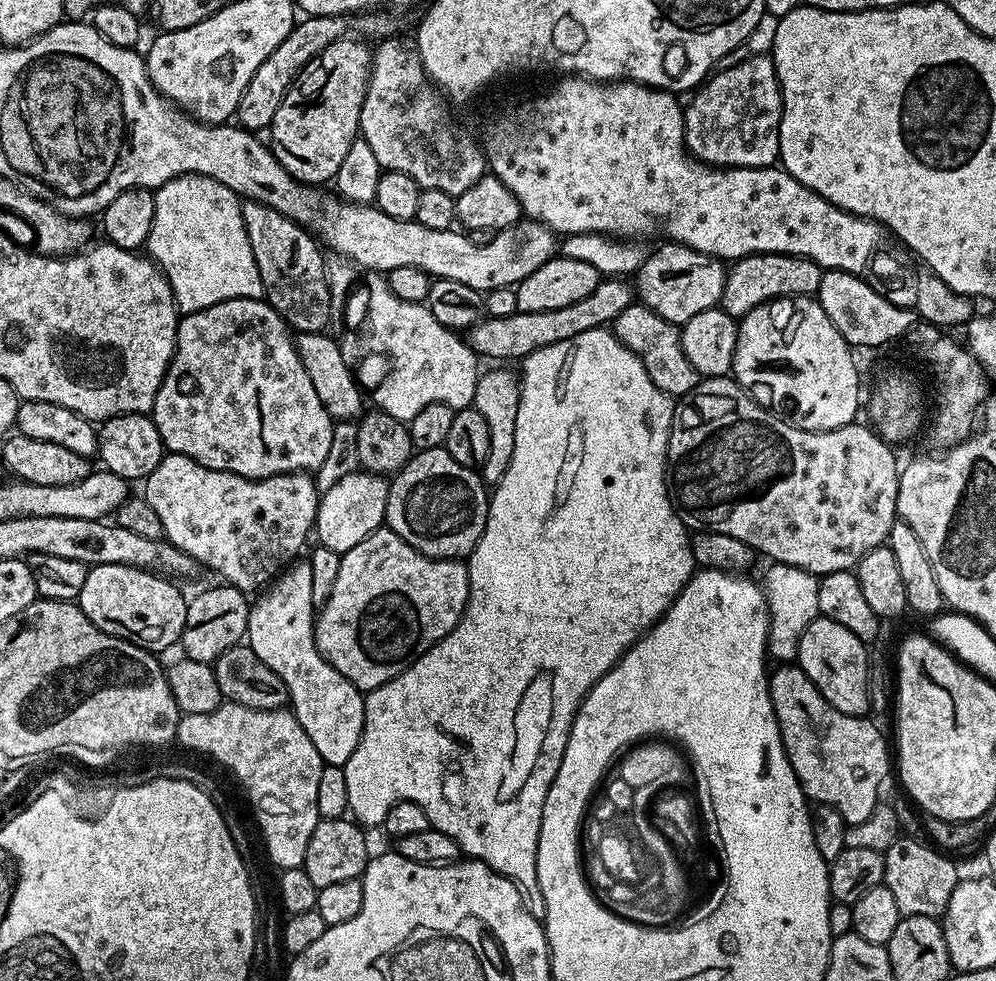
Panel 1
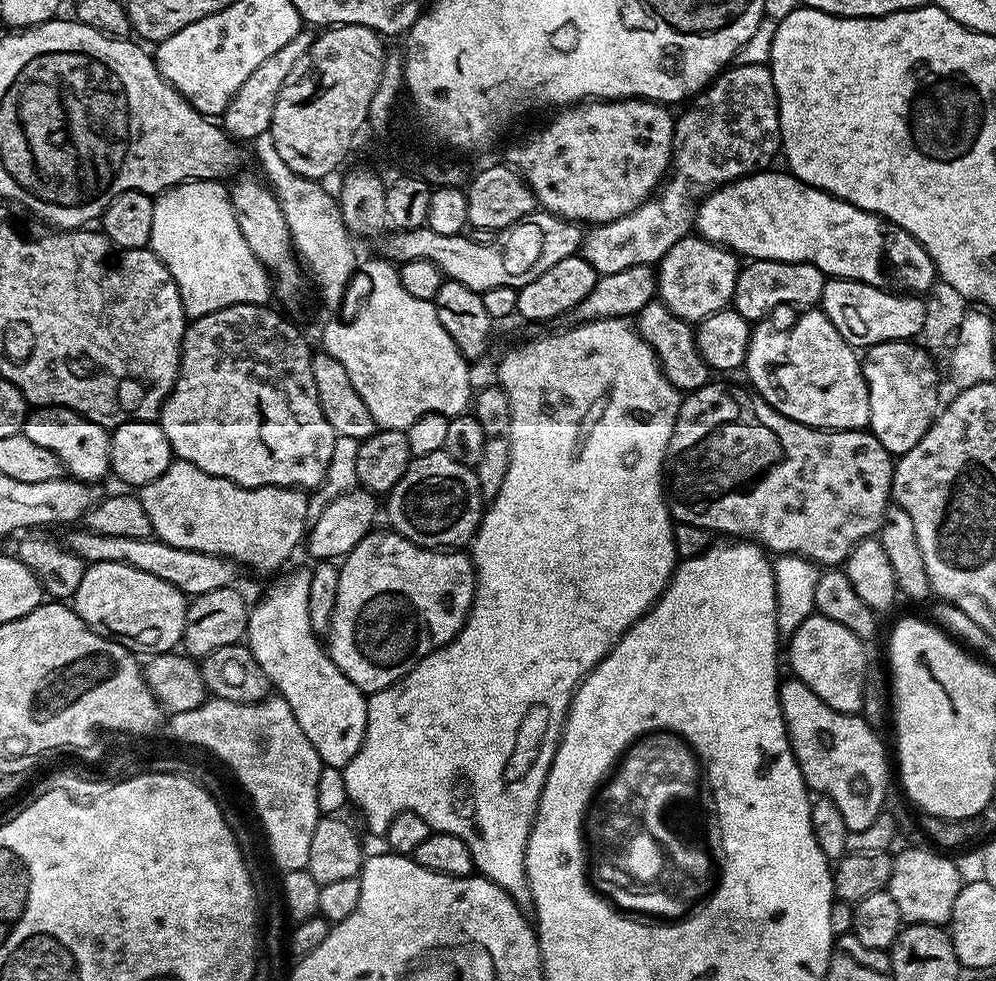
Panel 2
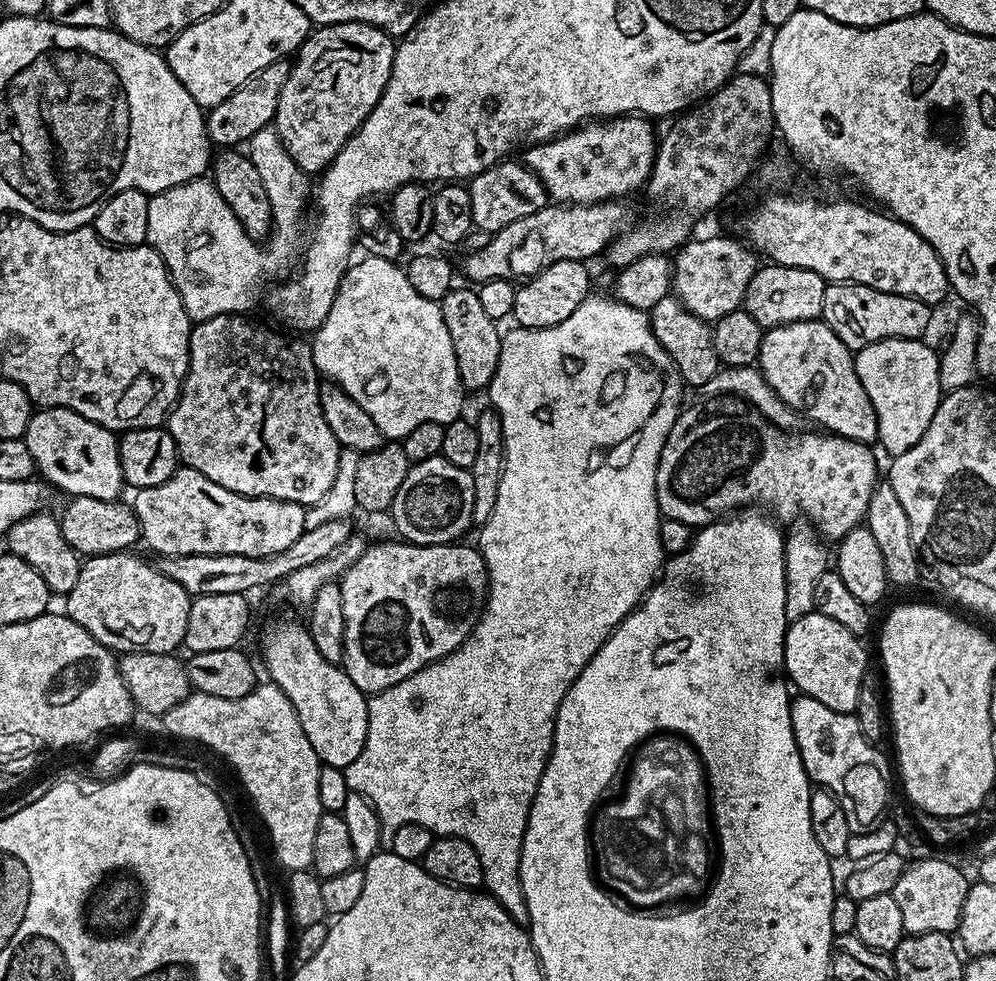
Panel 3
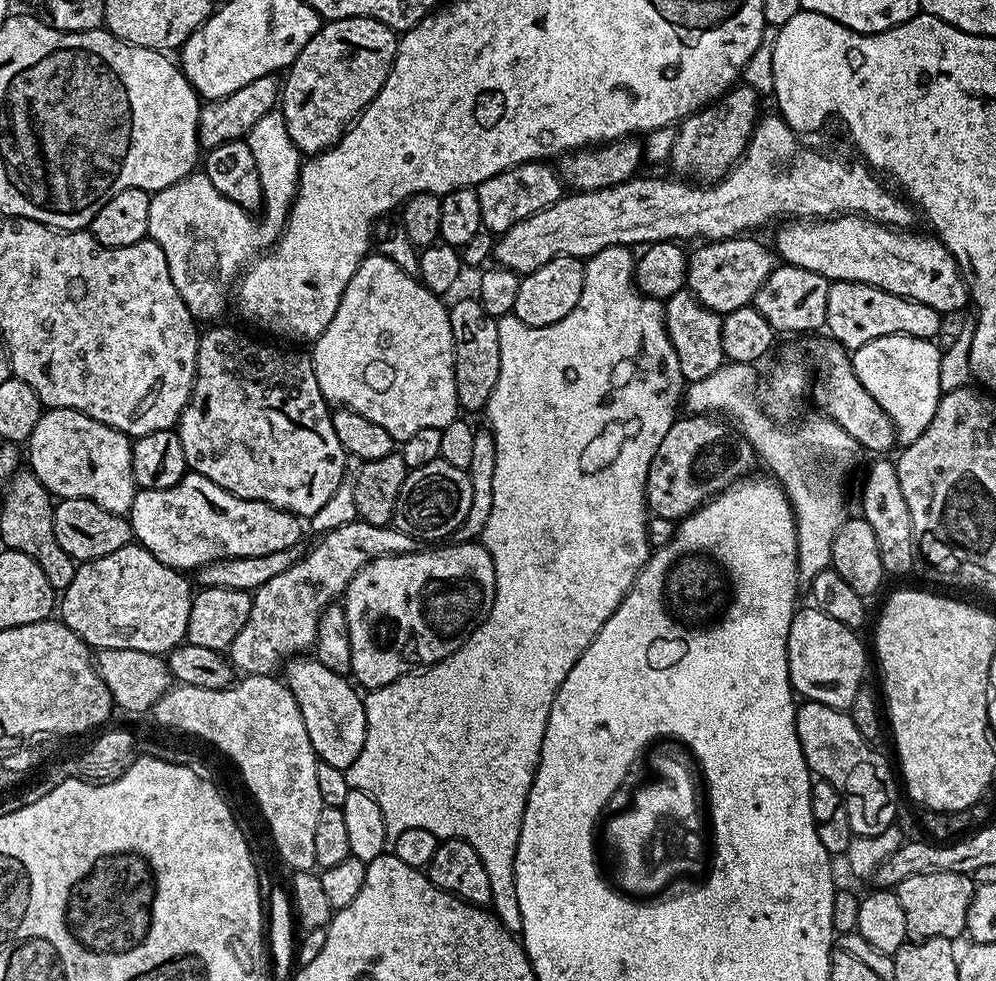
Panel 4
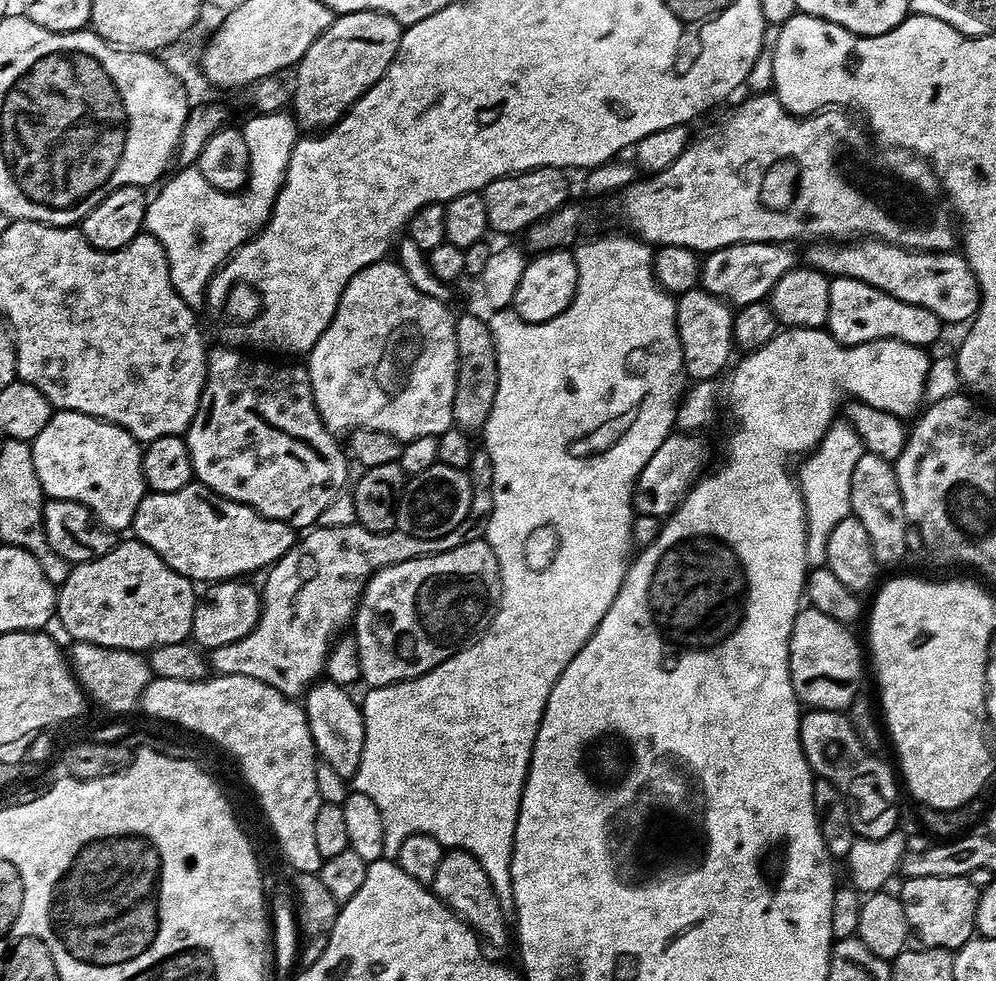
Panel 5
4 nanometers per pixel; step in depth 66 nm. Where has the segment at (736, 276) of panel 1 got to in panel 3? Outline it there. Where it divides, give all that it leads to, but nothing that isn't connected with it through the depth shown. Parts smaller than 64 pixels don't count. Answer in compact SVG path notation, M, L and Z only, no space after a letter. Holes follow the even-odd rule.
M771 262L757 267L750 286L746 286L743 311L748 312L760 328L777 328L790 322L819 320L824 315L826 290L829 281L824 280L814 270L802 270L798 266L782 266Z

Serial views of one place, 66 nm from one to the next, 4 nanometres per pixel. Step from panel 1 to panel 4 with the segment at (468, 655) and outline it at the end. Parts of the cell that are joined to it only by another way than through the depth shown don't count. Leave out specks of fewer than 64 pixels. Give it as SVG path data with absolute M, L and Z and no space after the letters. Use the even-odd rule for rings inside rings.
M621 246L619 248L607 248L598 254L587 257L584 266L584 289L582 290L582 298L578 298L578 306L574 306L574 310L570 310L570 314L566 314L566 318L562 318L562 322L554 322L550 326L542 326L541 328L531 328L530 326L526 326L526 322L522 322L515 314L501 316L497 319L498 346L500 347L498 386L494 386L494 394L490 394L486 409L486 417L488 416L489 420L487 423L490 425L490 431L496 443L496 461L494 462L494 506L490 506L490 518L486 518L486 526L484 527L484 535L482 537L483 546L494 562L494 574L496 575L496 593L494 594L492 609L488 617L485 618L483 624L468 635L468 641L458 650L454 650L454 654L450 654L446 658L436 661L435 664L427 665L407 676L398 678L386 686L371 689L371 691L363 697L366 718L365 745L362 746L361 753L358 754L358 758L355 758L353 764L344 770L344 777L346 778L349 789L351 789L353 793L361 792L361 794L359 794L361 797L367 798L369 801L378 804L378 809L381 811L385 822L385 834L389 841L396 840L398 834L402 834L402 830L421 828L422 830L430 830L430 834L434 834L440 840L465 840L466 842L470 842L470 846L474 846L474 850L478 850L478 858L482 858L482 866L486 866L486 874L490 874L490 890L492 891L491 911L494 913L496 919L499 920L500 925L502 925L506 931L513 934L522 933L522 910L518 907L518 890L516 889L516 875L514 874L514 858L516 857L518 834L522 830L522 818L526 810L530 786L534 782L536 767L540 761L542 738L546 734L546 722L550 718L550 706L554 706L554 698L558 694L558 690L562 686L566 674L570 674L574 662L590 646L590 642L598 634L598 630L602 630L602 626L610 618L610 614L614 614L614 610L618 610L618 606L624 600L625 594L631 590L632 585L636 583L638 574L644 569L644 563L649 558L648 517L650 513L648 510L648 502L644 498L644 487L646 486L646 478L650 470L650 462L654 458L654 454L658 454L658 446L662 446L662 438L666 438L666 433L670 431L670 426L677 420L679 412L676 411L681 411L682 397L686 391L686 381L682 374L682 366L678 366L678 354L670 342L668 331L664 325L663 303L649 296L644 296L637 290L635 277L636 260L634 259L634 252L633 256L632 252L633 249L631 247Z

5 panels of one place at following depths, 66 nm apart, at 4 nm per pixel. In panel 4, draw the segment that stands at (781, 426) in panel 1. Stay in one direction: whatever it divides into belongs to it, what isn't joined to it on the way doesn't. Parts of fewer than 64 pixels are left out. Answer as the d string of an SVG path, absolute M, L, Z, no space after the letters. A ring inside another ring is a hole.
M695 414L677 418L662 438L658 454L650 462L644 487L644 498L651 515L677 522L708 503L717 492L723 492L737 480L753 471L754 453L751 444L734 437L731 427L723 419L711 414Z

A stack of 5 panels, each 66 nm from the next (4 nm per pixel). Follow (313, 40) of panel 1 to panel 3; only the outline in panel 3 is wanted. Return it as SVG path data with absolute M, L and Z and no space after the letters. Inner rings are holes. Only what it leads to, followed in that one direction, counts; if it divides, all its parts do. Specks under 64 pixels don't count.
M287 59L274 62L266 66L266 70L258 70L230 98L218 102L218 106L207 109L208 138L216 146L244 146L247 145L258 130L269 127L276 119L276 97L282 94L282 86L286 86L288 69Z

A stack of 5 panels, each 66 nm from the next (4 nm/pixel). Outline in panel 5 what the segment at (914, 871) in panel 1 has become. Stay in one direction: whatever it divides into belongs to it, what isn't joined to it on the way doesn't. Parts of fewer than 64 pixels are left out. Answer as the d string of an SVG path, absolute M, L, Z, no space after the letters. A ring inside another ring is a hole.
M966 876L958 878L910 878L901 883L898 895L911 935L926 948L955 950L976 932L976 911L980 889L975 888Z

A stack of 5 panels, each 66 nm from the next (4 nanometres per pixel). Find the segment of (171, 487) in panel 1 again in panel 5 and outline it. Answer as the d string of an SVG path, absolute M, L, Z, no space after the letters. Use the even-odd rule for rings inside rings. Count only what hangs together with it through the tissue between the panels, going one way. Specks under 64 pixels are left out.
M199 482L182 486L182 490L173 492L149 491L138 502L138 510L132 519L131 531L135 539L141 540L150 550L154 550L178 574L193 582L215 582L247 577L247 572L267 569L281 560L295 545L298 539L297 529L286 520L266 518L255 508L242 502L234 502L225 496L219 496Z

